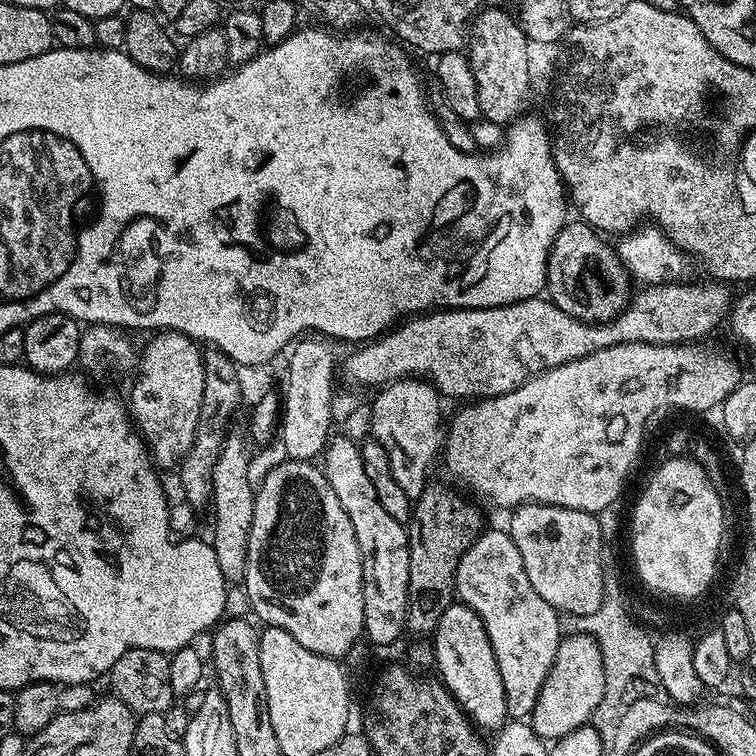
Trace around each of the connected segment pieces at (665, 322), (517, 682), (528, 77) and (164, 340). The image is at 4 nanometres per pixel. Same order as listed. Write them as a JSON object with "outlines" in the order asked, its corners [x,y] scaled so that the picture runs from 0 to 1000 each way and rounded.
{"outlines":[[[[890,373],[848,380],[835,393],[835,401],[811,423],[799,429],[778,429],[745,414],[725,394],[704,392],[700,397],[687,397],[679,402],[665,402],[657,407],[595,407],[571,410],[565,415],[550,415],[536,422],[528,431],[520,433],[507,444],[483,454],[474,466],[455,481],[456,509],[478,508],[481,513],[520,508],[524,503],[563,500],[575,511],[583,525],[599,524],[607,532],[619,532],[626,526],[663,524],[675,516],[685,516],[713,492],[725,492],[729,487],[759,479],[782,466],[790,466],[819,455],[907,455],[926,452],[952,427],[964,422],[971,401],[971,390],[962,374],[935,373],[937,376],[910,376]]],[[[636,702],[611,733],[603,755],[603,788],[607,798],[615,799],[632,817],[638,817],[638,828],[643,828],[643,839],[648,844],[648,854],[653,854],[653,870],[659,876],[659,892],[664,892],[664,907],[669,918],[672,946],[679,952],[693,952],[702,948],[706,934],[712,929],[712,918],[722,902],[722,892],[728,892],[728,881],[733,881],[733,870],[738,865],[738,854],[743,845],[741,820],[728,796],[706,782],[701,775],[701,765],[696,765],[696,749],[690,749],[690,733],[685,733],[685,722],[672,710],[671,702]]],[[[642,8],[630,17],[622,33],[616,73],[632,108],[636,155],[665,167],[676,165],[694,152],[698,120],[704,116],[704,79],[698,75],[701,54],[681,20],[661,11]]],[[[212,437],[190,460],[185,488],[175,508],[175,525],[167,538],[176,562],[196,593],[197,604],[208,620],[231,620],[257,590],[262,553],[267,545],[271,515],[270,470],[266,456],[239,439]]]]}

